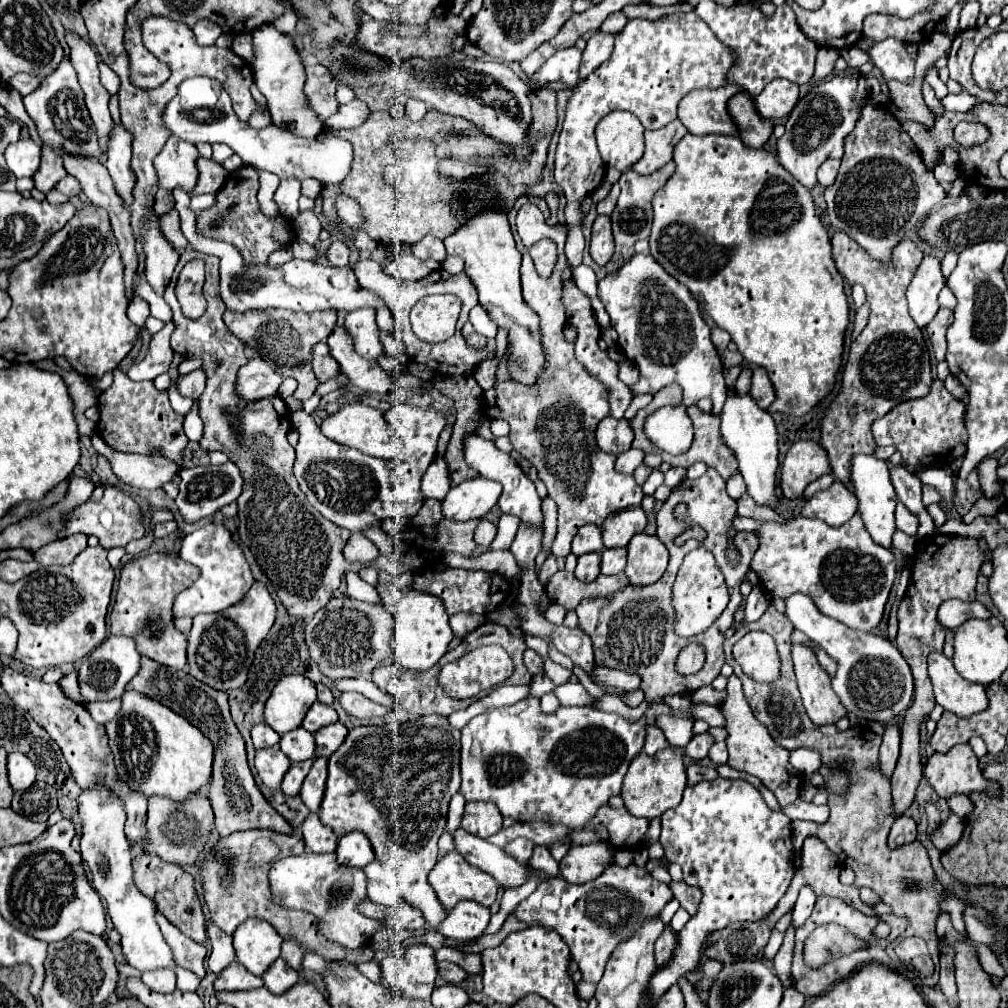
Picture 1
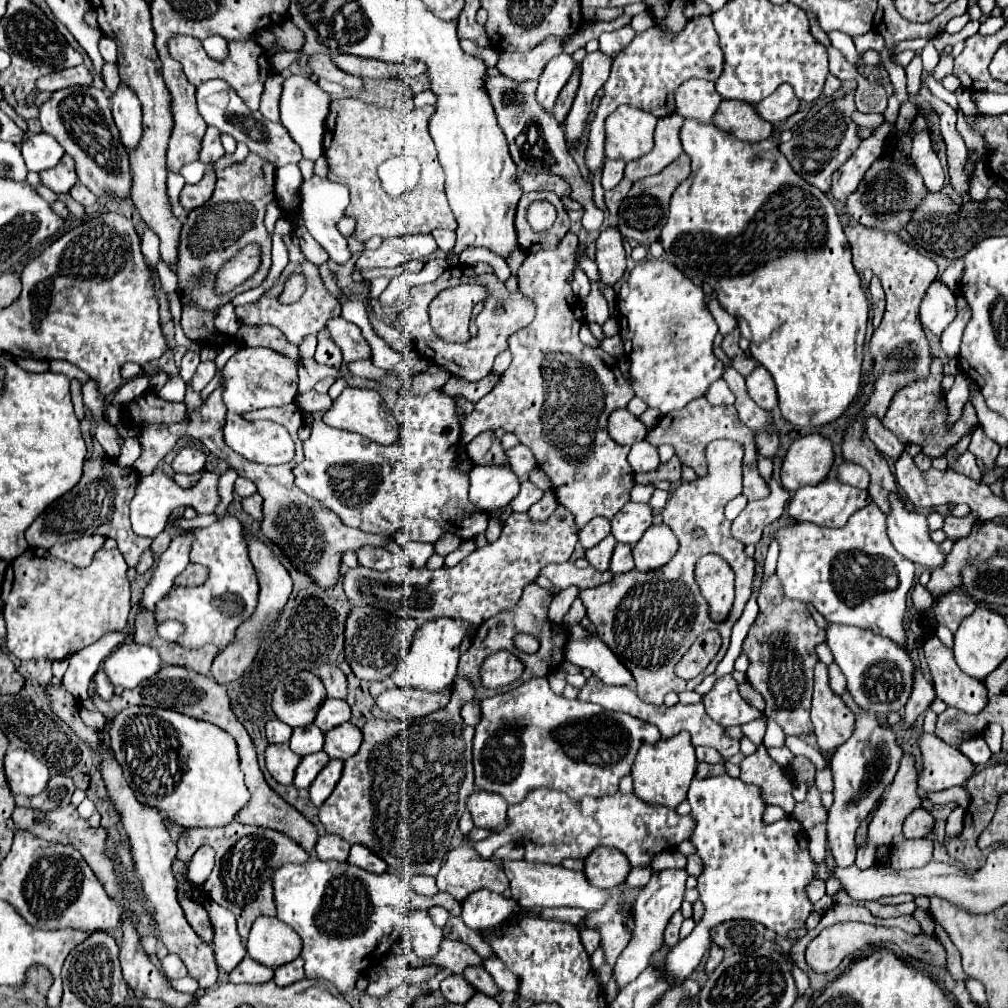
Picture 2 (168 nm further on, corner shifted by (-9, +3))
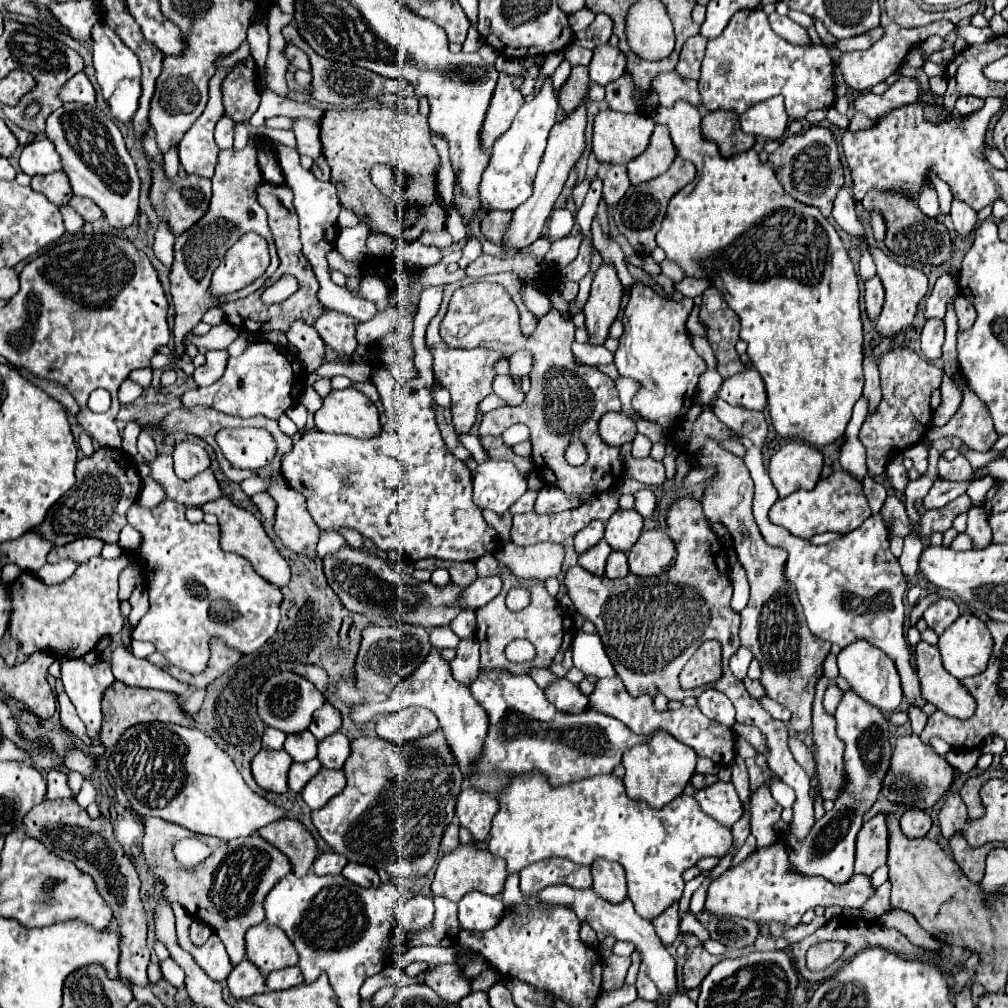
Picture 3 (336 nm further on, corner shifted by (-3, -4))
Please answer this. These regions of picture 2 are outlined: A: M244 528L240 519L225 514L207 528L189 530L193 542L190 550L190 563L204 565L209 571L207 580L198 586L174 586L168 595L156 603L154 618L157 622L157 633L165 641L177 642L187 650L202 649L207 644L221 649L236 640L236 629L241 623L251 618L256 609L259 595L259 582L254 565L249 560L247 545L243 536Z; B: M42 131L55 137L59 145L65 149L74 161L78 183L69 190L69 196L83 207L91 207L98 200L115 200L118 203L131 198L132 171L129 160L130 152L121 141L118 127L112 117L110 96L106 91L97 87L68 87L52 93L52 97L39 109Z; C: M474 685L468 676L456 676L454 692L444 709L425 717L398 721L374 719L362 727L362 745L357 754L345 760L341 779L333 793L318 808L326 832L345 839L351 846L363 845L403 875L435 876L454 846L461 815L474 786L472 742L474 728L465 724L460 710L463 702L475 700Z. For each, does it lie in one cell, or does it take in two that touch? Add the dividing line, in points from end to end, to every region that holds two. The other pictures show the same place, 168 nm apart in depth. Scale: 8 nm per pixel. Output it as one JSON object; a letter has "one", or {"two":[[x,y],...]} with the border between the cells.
{"A":{"two":[[158,625],[170,618],[177,620],[184,630],[176,641]]},"B":{"two":[[78,182],[80,181],[84,184],[100,199]]},"C":"one"}

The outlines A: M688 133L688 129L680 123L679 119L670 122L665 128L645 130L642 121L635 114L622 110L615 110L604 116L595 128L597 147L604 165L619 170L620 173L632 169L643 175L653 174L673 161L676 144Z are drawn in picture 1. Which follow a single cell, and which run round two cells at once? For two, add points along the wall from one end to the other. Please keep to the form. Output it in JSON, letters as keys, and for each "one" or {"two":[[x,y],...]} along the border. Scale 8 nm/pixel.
{"A":{"two":[[645,130],[643,132],[644,151],[631,168]]}}

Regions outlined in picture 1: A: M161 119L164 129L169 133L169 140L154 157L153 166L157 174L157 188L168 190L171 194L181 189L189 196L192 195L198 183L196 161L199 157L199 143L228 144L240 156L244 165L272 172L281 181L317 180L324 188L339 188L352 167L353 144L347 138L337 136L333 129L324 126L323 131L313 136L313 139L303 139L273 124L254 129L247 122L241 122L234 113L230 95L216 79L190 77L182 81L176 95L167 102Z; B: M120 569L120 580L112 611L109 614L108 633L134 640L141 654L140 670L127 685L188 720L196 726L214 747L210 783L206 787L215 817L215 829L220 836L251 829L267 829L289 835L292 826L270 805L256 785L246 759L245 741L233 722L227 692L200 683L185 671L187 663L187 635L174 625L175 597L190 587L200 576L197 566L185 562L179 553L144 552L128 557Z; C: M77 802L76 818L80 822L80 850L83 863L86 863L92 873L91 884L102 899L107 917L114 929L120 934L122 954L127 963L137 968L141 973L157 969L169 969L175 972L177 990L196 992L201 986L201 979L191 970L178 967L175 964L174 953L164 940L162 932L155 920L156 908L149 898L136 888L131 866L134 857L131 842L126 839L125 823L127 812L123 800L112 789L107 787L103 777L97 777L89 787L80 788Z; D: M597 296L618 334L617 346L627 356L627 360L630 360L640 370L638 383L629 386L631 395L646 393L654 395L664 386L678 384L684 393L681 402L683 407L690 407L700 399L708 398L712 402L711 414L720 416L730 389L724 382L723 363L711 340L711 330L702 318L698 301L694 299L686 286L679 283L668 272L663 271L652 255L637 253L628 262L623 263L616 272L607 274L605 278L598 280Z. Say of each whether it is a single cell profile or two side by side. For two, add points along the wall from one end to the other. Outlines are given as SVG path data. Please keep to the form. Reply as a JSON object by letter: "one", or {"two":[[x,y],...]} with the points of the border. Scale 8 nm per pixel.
{"A":{"two":[[169,137],[173,135],[180,140],[190,141],[196,145]]},"B":{"two":[[141,657],[145,655],[168,667],[184,669]]},"C":"one","D":"one"}

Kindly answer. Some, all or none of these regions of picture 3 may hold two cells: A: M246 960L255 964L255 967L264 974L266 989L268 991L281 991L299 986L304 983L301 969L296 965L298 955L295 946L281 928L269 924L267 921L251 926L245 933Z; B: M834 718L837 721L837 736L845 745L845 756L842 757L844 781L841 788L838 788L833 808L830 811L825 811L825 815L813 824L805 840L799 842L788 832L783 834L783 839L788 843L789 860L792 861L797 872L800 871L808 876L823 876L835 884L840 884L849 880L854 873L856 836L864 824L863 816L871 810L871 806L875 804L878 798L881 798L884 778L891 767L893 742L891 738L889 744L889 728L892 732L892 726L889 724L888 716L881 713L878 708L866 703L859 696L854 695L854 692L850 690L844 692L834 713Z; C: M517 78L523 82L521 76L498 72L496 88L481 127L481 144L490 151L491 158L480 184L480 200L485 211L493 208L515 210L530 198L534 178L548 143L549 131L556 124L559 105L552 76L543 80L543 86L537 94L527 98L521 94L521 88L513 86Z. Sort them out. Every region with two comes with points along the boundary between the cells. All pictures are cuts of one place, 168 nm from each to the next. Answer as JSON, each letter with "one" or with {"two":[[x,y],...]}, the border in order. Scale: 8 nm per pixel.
{"A":{"two":[[295,965],[271,971],[265,976]]},"B":"one","C":{"two":[[526,98],[514,115],[508,128],[492,144],[490,151]]}}

